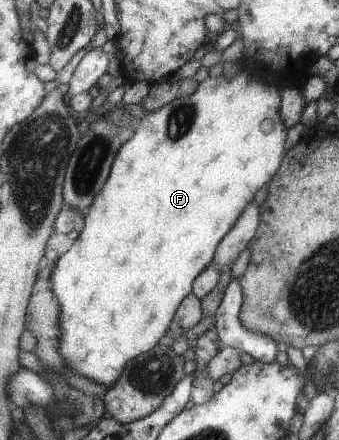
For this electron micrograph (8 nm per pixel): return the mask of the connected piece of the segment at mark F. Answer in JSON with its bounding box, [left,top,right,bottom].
[49,68,287,389]

